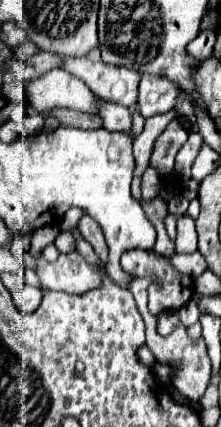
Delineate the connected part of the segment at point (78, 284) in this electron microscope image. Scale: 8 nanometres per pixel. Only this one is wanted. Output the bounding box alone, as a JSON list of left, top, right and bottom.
[36,252,102,294]

